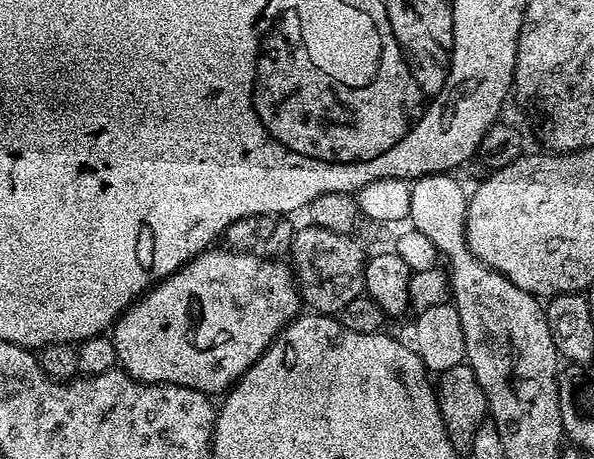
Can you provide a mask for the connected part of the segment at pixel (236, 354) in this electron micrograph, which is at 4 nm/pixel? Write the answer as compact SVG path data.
M216 248L205 249L194 260L152 286L112 326L110 336L119 368L135 381L151 385L181 385L209 395L223 394L239 381L268 350L285 325L301 312L298 286L293 270L287 264L265 259L255 252Z

